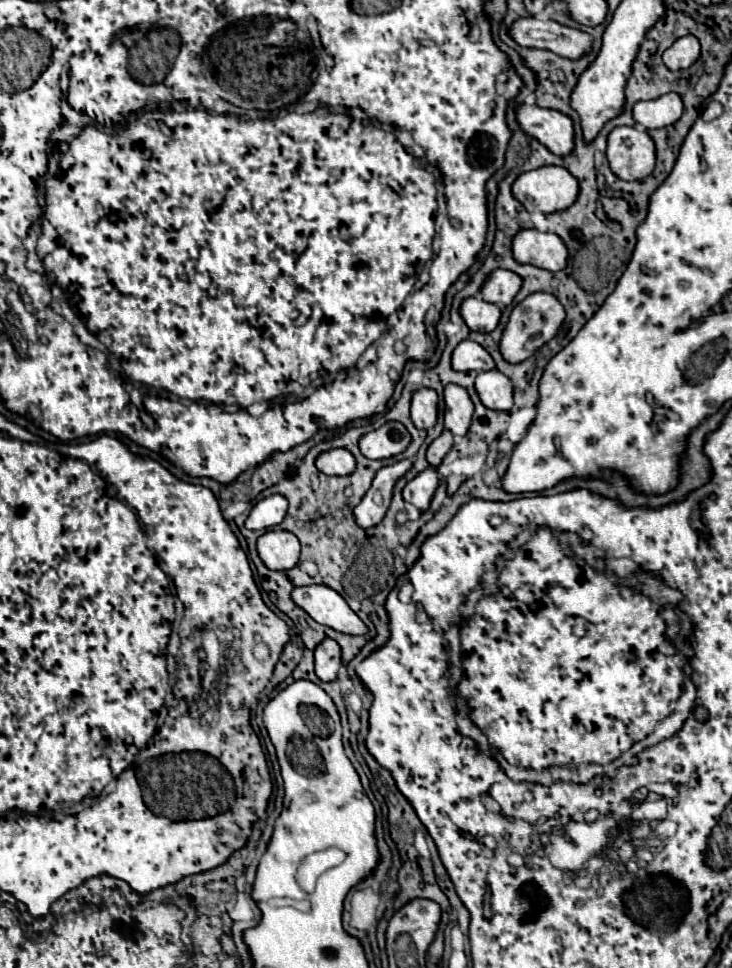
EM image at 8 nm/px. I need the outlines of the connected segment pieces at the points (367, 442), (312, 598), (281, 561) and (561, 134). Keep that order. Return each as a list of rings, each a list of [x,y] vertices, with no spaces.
[[[387,422],[359,440],[361,454],[371,460],[385,460],[407,450],[411,434],[401,422]]]
[[[329,586],[293,588],[291,600],[299,608],[303,608],[315,622],[329,626],[337,632],[351,634],[351,636],[361,636],[369,632],[365,622],[349,608],[343,596]]]
[[[267,530],[257,540],[257,552],[269,570],[289,570],[299,562],[299,540],[285,530]]]
[[[523,104],[517,108],[517,120],[529,136],[537,138],[553,154],[567,156],[573,152],[575,130],[573,130],[573,120],[567,114],[559,110]]]

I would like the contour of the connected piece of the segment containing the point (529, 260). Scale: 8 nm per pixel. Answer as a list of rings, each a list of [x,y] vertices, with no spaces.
[[[521,230],[513,238],[513,254],[521,264],[533,264],[549,272],[559,272],[567,266],[567,246],[565,242],[551,232],[539,230]]]

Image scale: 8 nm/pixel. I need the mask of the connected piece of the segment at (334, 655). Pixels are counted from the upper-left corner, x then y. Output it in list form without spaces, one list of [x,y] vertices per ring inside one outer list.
[[[325,638],[325,642],[321,642],[315,650],[315,674],[323,682],[333,682],[339,676],[339,668],[341,668],[341,646],[335,640]]]

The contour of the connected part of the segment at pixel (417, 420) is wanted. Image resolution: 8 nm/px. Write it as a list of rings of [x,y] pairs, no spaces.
[[[421,388],[413,394],[411,420],[417,430],[429,430],[437,424],[437,392]]]

